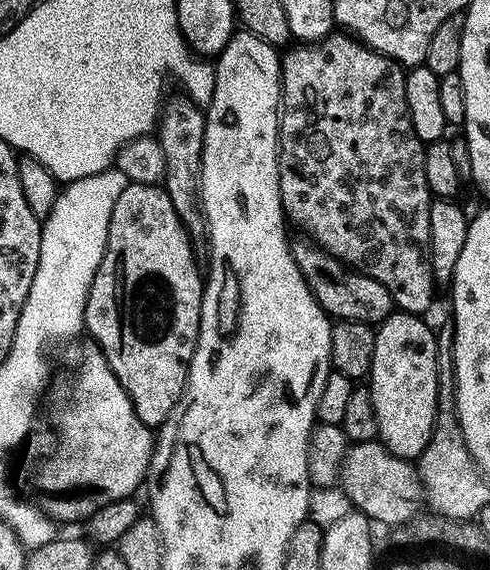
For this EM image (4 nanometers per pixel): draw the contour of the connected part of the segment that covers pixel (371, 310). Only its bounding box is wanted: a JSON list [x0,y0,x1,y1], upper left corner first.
[294,241,393,327]

